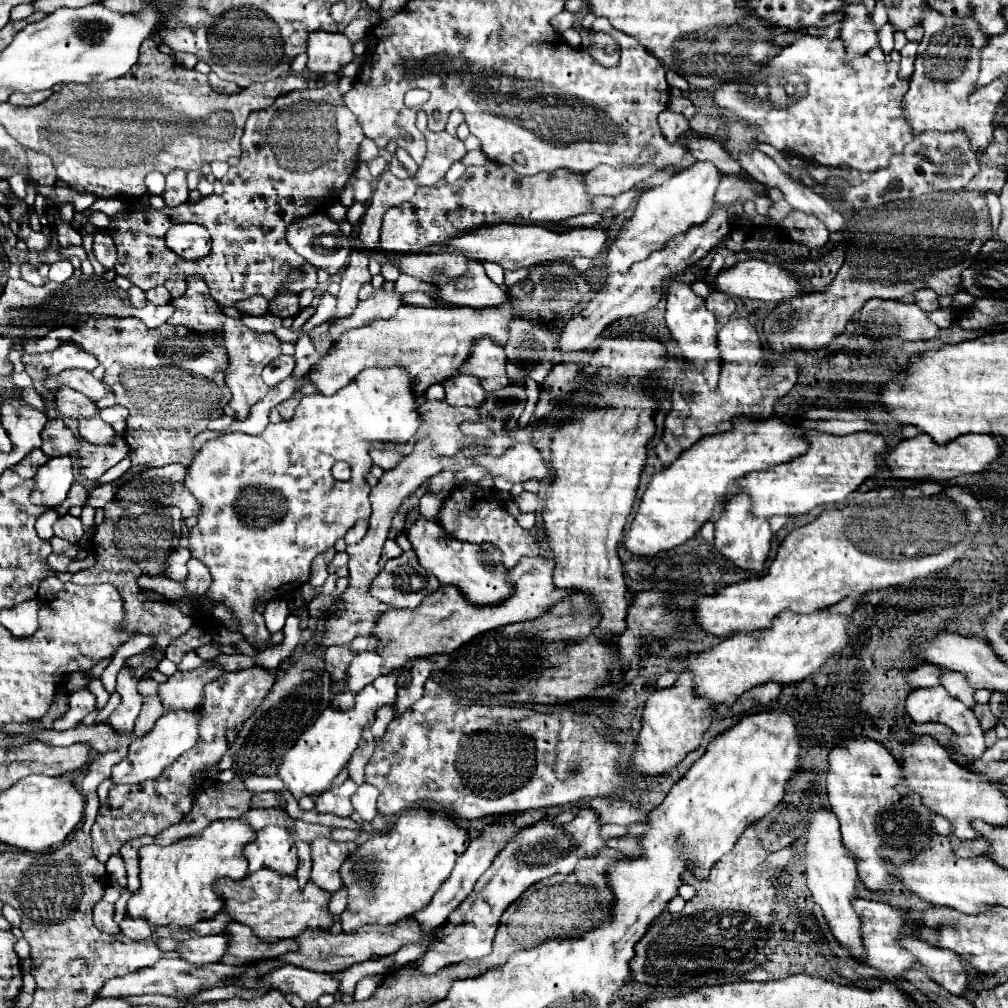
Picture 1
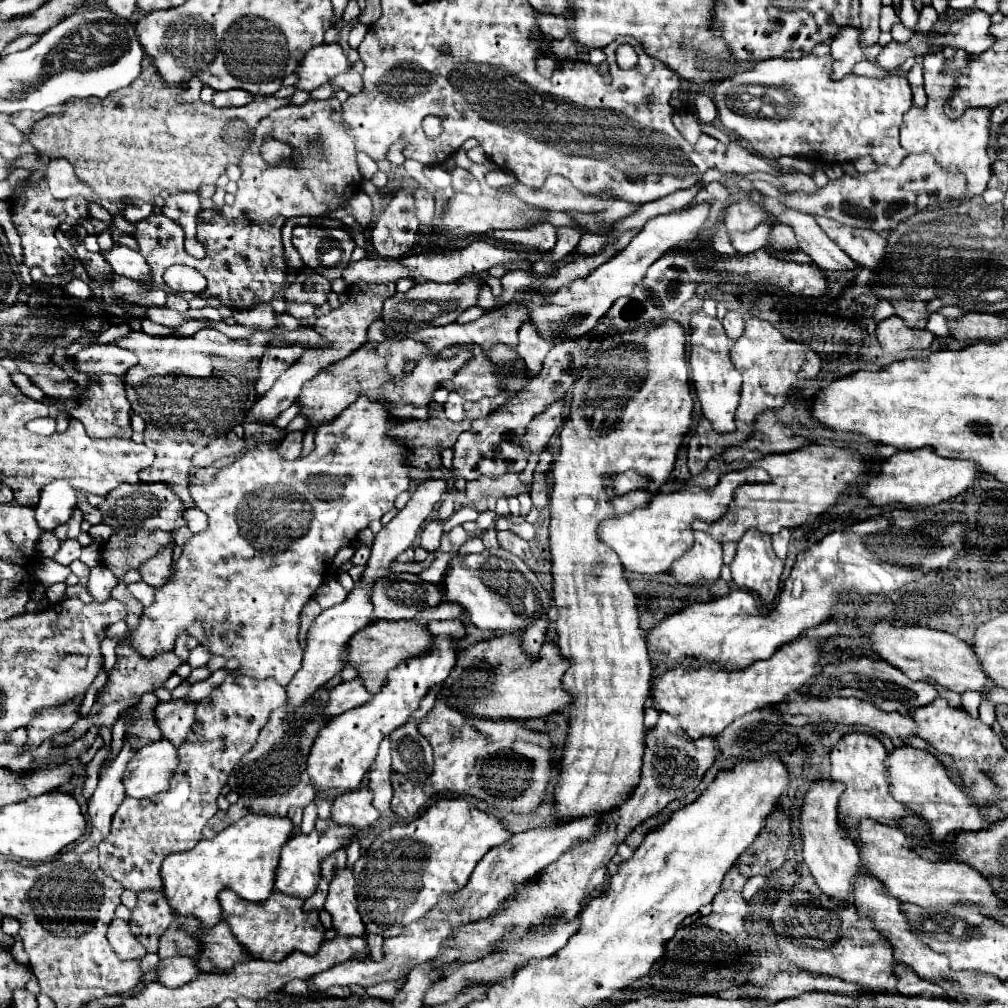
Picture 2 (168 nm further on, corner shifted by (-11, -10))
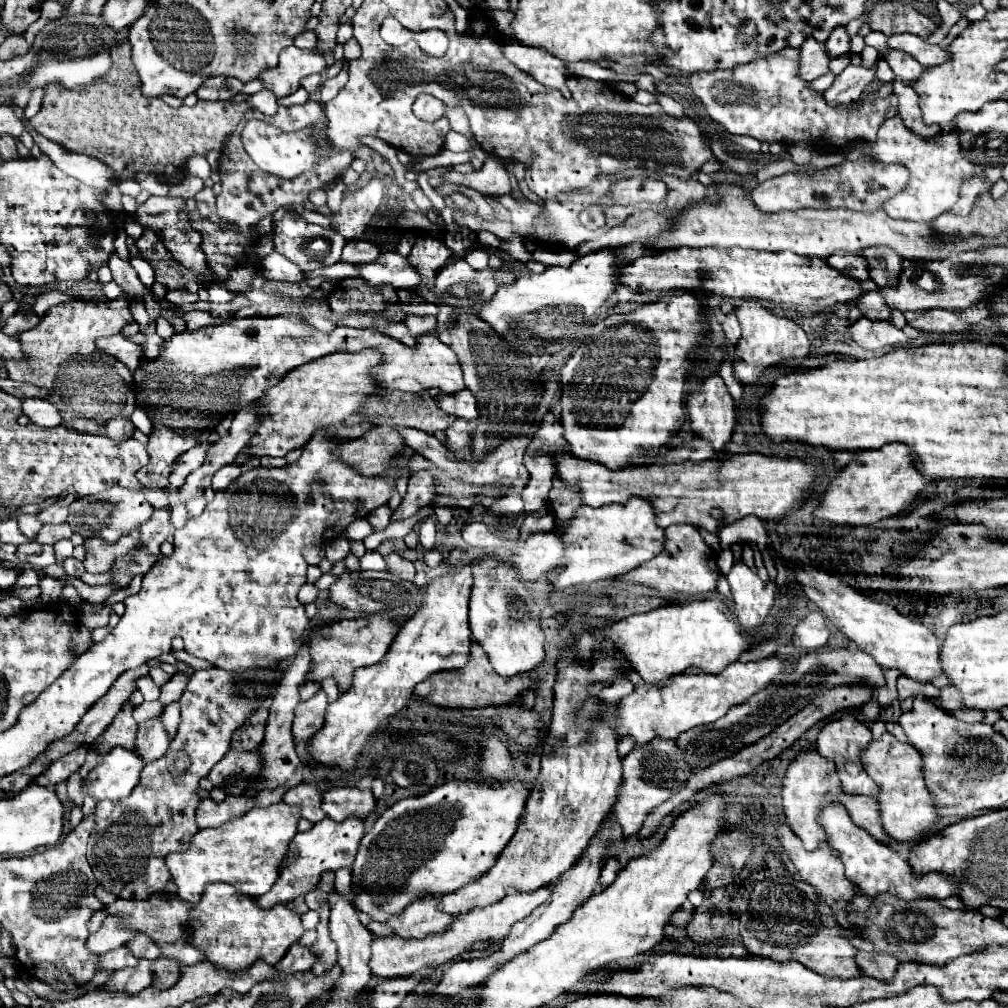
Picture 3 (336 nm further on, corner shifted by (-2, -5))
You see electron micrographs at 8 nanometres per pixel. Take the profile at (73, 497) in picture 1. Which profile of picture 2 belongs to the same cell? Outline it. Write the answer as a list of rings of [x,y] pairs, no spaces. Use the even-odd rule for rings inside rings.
[[[76,509],[74,511],[74,515],[62,525],[62,529],[60,527],[56,527],[54,529],[54,535],[60,539],[60,541],[66,541],[66,539],[74,539],[78,533],[81,533],[81,523],[83,521],[83,513],[79,510]]]

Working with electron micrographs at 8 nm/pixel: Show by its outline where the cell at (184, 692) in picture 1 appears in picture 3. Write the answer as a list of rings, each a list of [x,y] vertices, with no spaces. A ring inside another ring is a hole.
[[[149,718],[139,724],[135,750],[143,750],[147,762],[161,758],[171,744],[171,736],[167,734],[161,718]]]

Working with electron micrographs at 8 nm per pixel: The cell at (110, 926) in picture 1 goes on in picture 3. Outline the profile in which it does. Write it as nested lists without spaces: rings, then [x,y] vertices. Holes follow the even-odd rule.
[[[121,946],[121,948],[109,950],[101,956],[99,968],[101,970],[119,970],[123,966],[135,966],[135,962],[137,962],[137,958],[133,956],[133,952],[127,946]]]

